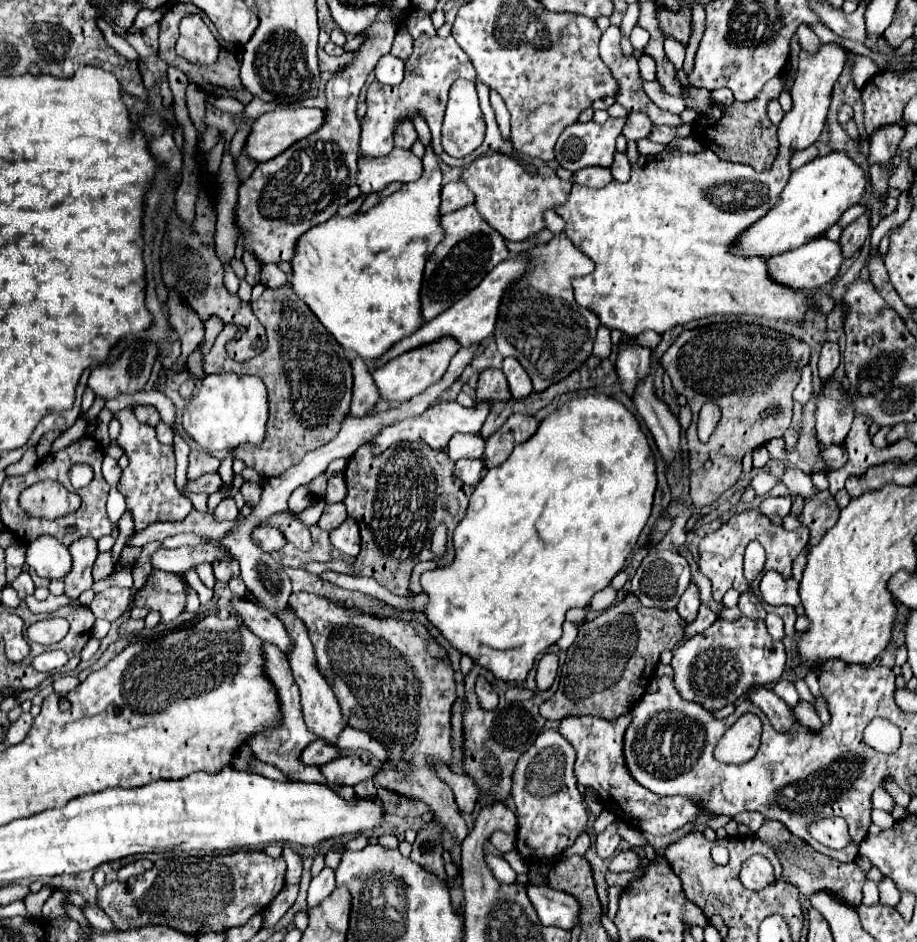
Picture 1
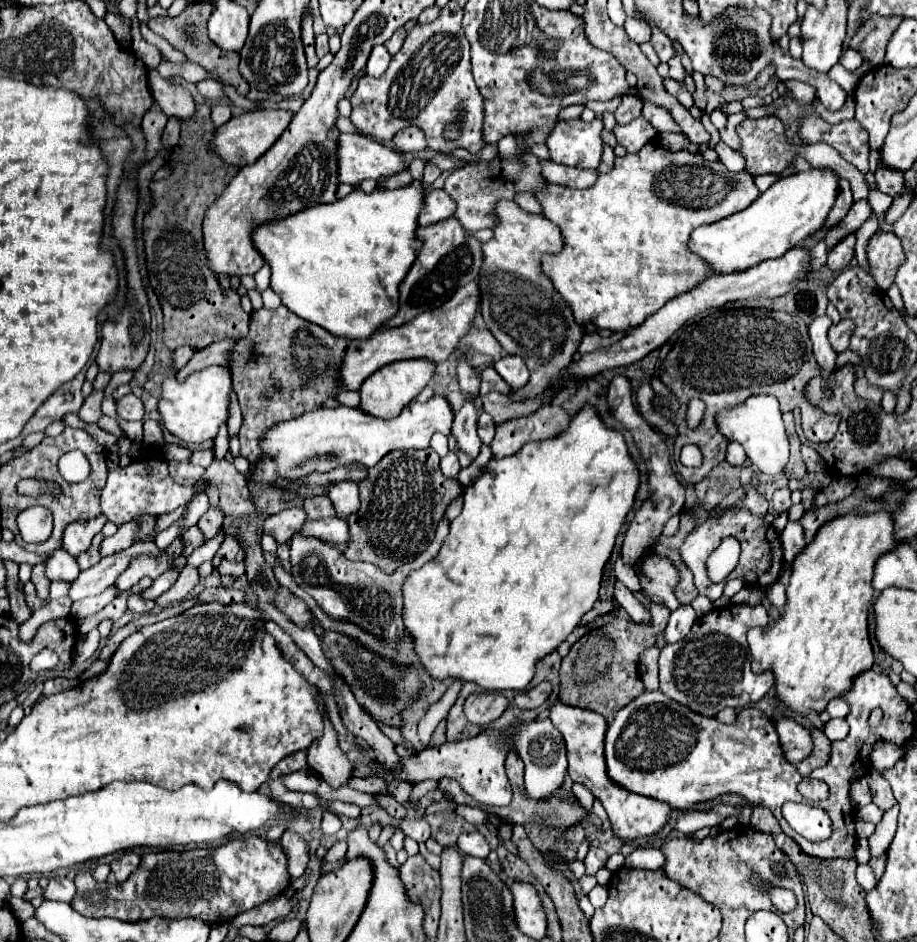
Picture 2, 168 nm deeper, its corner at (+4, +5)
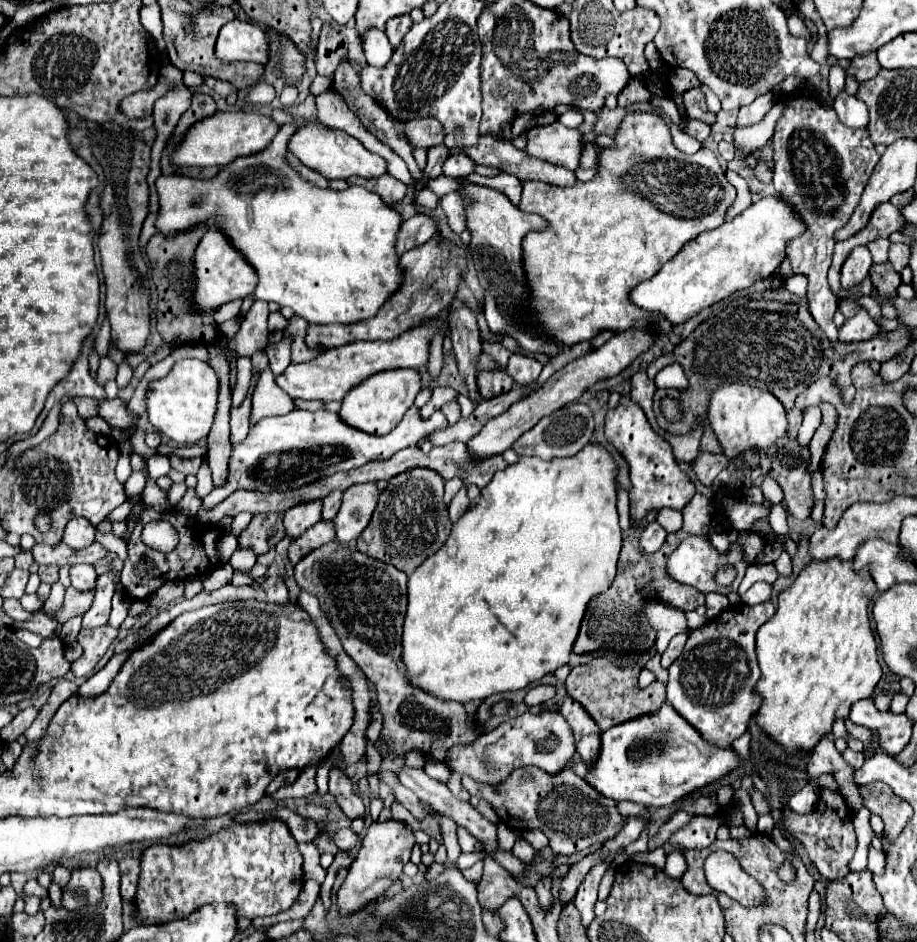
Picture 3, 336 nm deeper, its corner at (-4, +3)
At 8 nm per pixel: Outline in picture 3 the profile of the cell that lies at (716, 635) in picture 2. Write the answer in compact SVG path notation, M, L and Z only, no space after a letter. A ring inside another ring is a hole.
M740 602L730 606L718 618L692 630L682 654L668 668L668 702L716 746L732 744L734 738L748 728L748 720L762 704L760 694L754 690L760 678L754 642L758 628L768 622L774 612L772 602L756 606Z

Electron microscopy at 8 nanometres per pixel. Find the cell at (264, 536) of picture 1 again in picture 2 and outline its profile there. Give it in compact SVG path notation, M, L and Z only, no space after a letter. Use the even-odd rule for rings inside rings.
M286 508L264 520L264 532L270 532L278 544L290 542L290 538L306 522L306 512L302 508Z

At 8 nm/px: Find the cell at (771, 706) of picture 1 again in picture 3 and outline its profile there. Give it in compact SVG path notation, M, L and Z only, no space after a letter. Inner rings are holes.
M826 736L826 738L820 738L820 742L808 752L806 756L806 772L816 778L824 772L830 772L834 774L838 786L840 786L840 792L844 794L846 798L846 804L850 806L850 810L860 810L864 808L864 798L860 798L860 786L856 782L852 782L852 774L854 774L854 768L848 766L844 760L842 760L842 754L834 748L834 742Z

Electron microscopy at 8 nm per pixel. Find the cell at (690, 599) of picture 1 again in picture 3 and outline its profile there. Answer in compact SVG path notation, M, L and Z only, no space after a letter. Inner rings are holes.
M676 634L676 636L670 640L668 648L666 648L664 654L662 654L662 666L664 666L664 668L668 668L668 666L670 666L670 664L680 656L686 638L688 638L688 634Z

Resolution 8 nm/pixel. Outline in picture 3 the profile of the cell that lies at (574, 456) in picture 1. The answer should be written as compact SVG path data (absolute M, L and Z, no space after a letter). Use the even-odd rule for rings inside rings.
M590 442L580 450L580 454L572 458L520 458L516 464L510 464L506 470L494 474L492 482L484 486L480 498L470 504L470 508L460 516L460 520L452 526L452 532L444 546L428 556L416 572L408 578L408 612L404 620L404 636L402 636L402 656L408 668L410 682L424 692L430 692L442 700L484 700L492 694L522 690L528 684L540 680L542 676L554 672L562 664L568 662L576 634L580 630L580 622L584 618L584 610L588 602L608 590L616 576L616 562L622 548L622 536L618 526L618 510L616 510L616 484L618 484L618 466L612 454L598 442Z

